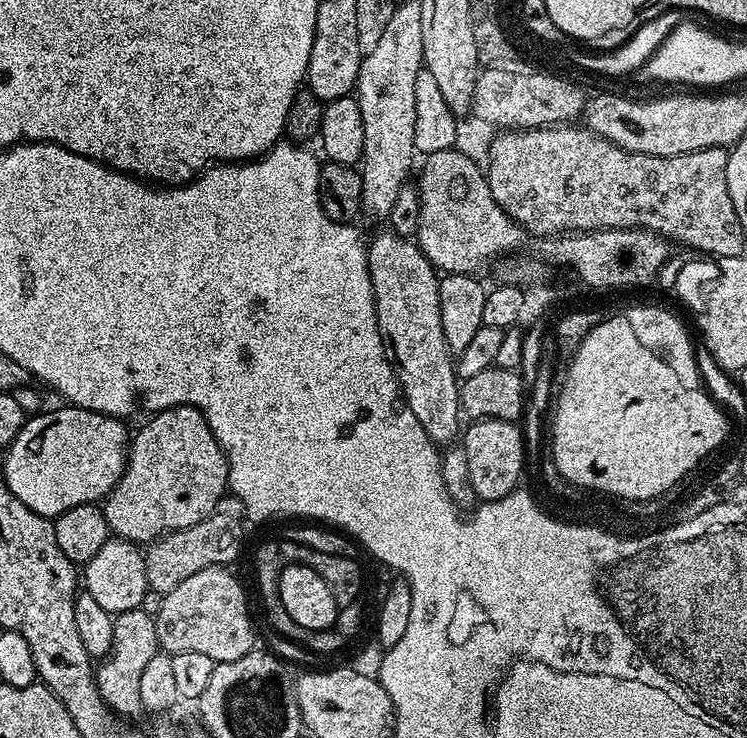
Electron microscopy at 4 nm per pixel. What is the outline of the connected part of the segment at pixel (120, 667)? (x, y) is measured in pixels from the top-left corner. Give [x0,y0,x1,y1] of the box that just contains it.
[96,608,160,718]

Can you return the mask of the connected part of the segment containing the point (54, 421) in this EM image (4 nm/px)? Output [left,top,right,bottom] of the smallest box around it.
[2,406,130,518]

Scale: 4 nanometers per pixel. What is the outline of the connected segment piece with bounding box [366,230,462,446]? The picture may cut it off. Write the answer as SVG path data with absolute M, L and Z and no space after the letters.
M387 230L388 232L380 232L372 241L368 240L366 251L368 253L368 270L372 273L372 293L376 299L376 321L378 322L378 330L382 334L382 342L384 349L388 355L388 360L392 364L393 370L396 372L396 381L400 384L402 399L408 409L414 414L414 418L418 418L418 422L422 422L422 430L426 430L426 434L432 439L432 443L437 446L448 446L453 443L452 440L461 435L462 432L462 409L460 406L460 384L454 367L453 353L449 352L448 344L444 340L442 334L442 314L440 313L440 280L438 279L437 269L426 258L426 254L422 254L422 250L416 245L415 239L409 238L407 235L401 234L395 230Z

